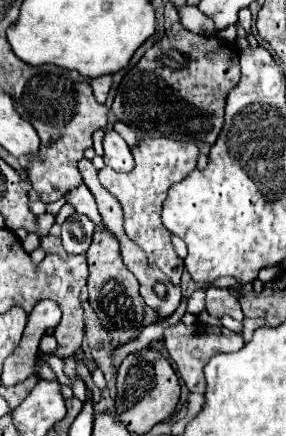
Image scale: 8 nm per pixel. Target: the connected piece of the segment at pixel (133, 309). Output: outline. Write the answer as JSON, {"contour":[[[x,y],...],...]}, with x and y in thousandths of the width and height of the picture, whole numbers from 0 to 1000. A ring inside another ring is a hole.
{"contour":[[[350,511],[329,534],[329,553],[315,571],[301,576],[308,612],[315,612],[315,635],[308,635],[308,667],[315,667],[315,700],[329,704],[343,732],[357,736],[364,750],[399,755],[385,759],[385,778],[413,791],[434,791],[462,778],[476,778],[503,745],[545,736],[545,718],[503,700],[503,686],[483,672],[483,644],[476,635],[448,622],[448,612],[427,603],[420,589],[420,557],[406,553],[399,534],[378,534],[364,516]]]}

